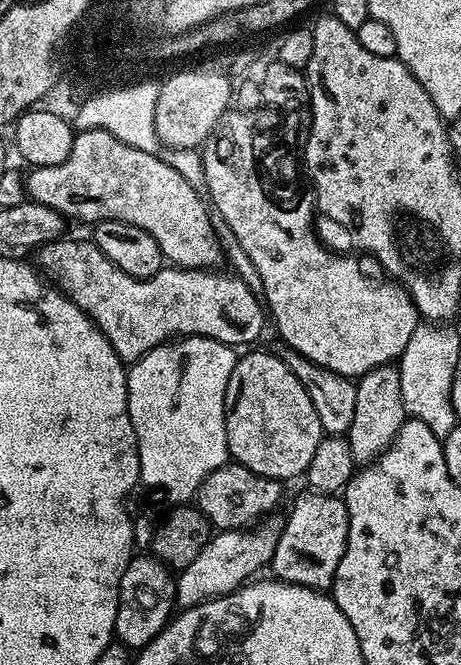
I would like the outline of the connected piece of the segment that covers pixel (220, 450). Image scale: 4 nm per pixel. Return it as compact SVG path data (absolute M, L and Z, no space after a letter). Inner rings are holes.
M185 336L158 345L142 358L131 361L127 369L128 413L138 446L140 484L148 488L161 488L168 495L169 505L187 505L205 478L229 463L226 386L230 386L230 374L234 374L237 359L237 349L231 344L205 336Z

